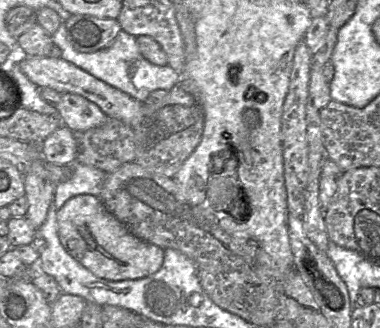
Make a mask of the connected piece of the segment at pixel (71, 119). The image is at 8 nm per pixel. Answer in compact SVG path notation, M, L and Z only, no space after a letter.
M61 93L56 109L62 124L72 132L98 127L109 118L98 105L73 93Z

